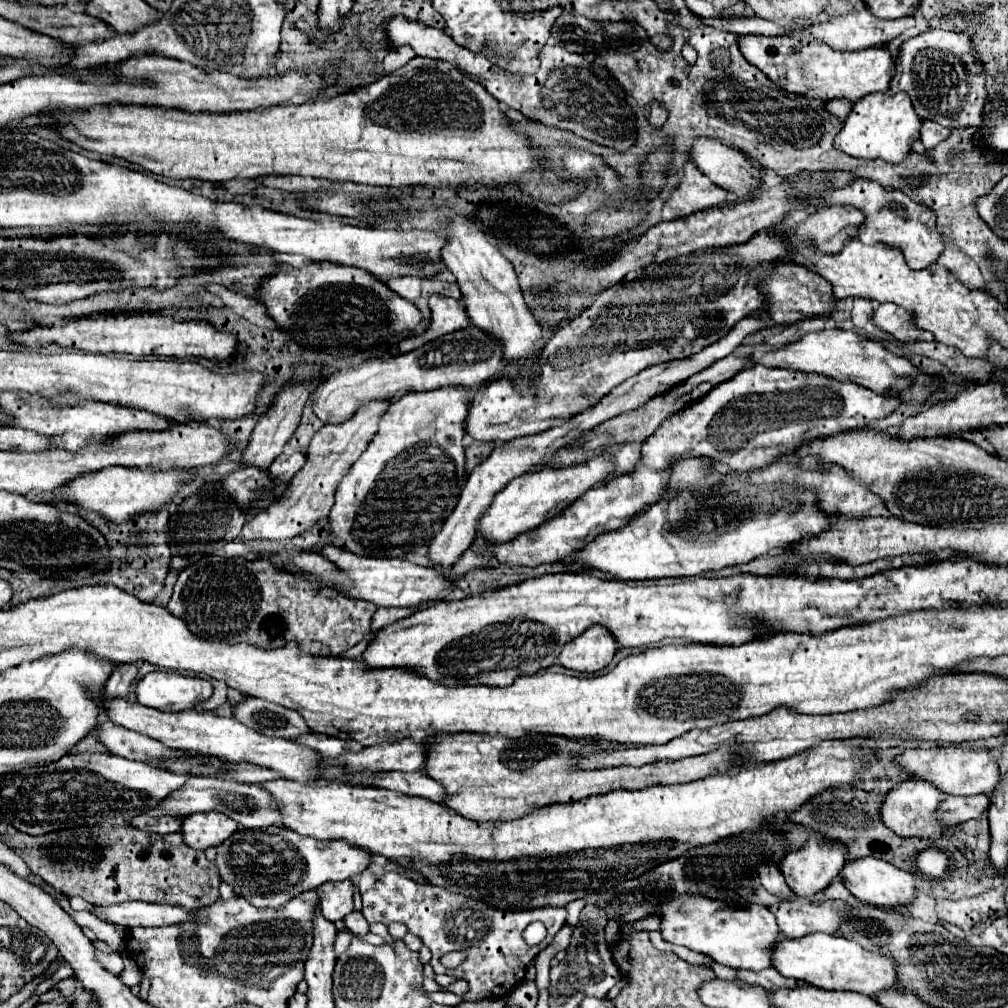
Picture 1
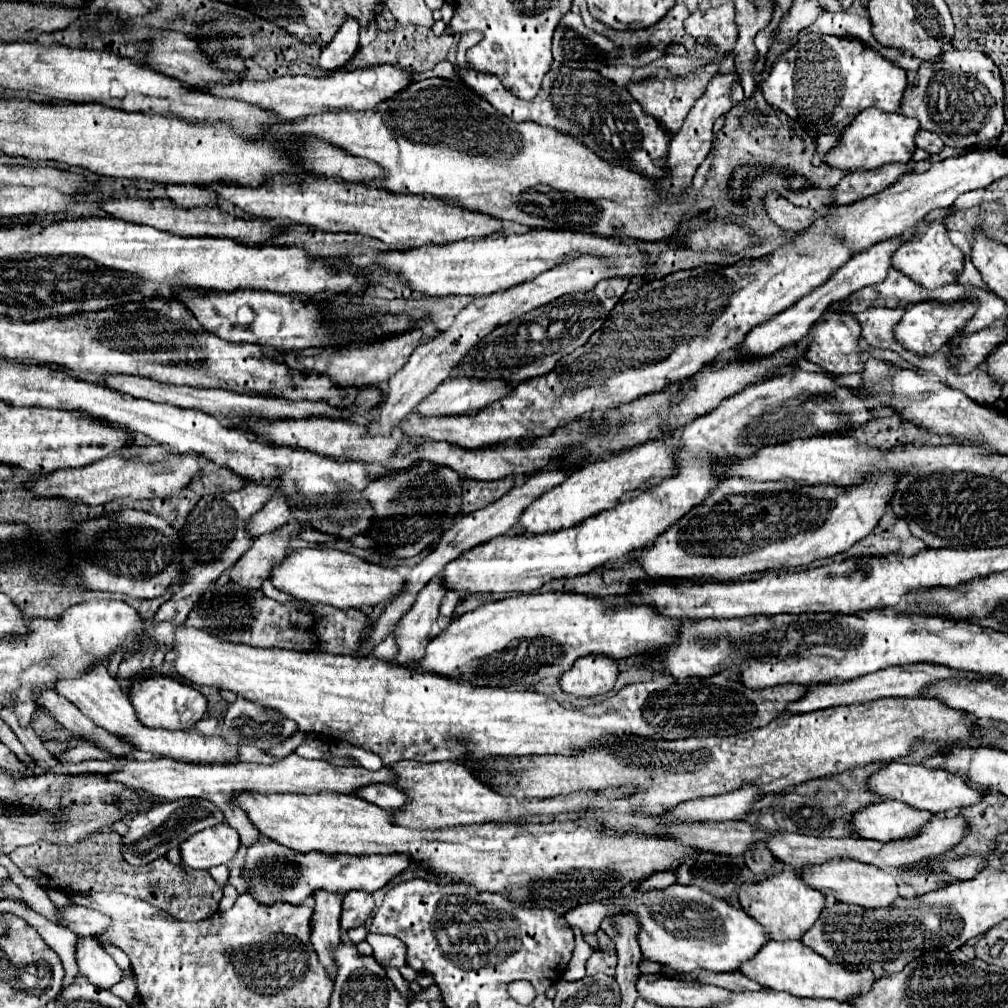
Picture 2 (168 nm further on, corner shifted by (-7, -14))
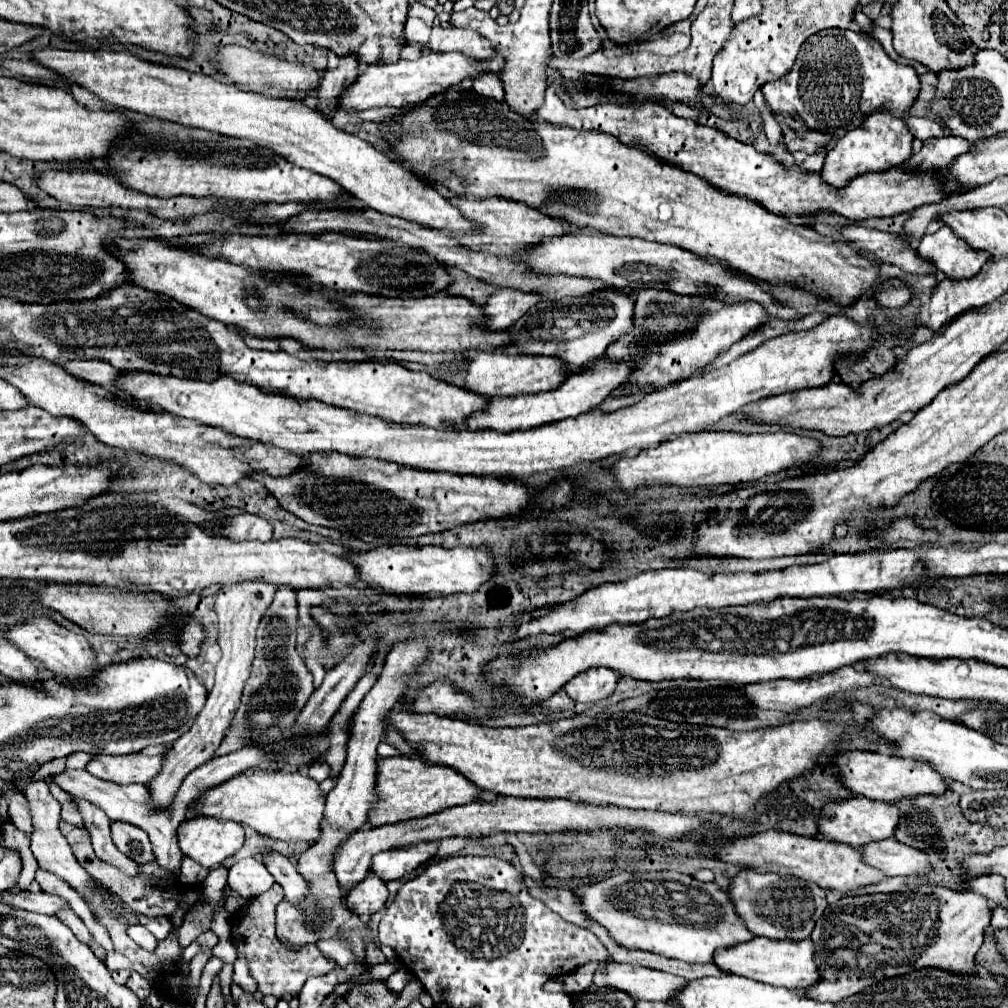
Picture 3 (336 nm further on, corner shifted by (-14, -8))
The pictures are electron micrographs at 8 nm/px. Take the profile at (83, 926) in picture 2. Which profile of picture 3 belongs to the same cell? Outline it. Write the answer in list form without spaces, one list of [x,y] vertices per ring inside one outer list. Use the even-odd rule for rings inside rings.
[[[4,891],[2,901],[6,905],[16,907],[16,909],[26,909],[26,911],[32,911],[32,913],[42,913],[42,915],[56,915],[60,909],[66,909],[68,907],[68,903],[62,897],[48,895],[44,891],[40,891],[40,893],[20,891],[16,895]]]

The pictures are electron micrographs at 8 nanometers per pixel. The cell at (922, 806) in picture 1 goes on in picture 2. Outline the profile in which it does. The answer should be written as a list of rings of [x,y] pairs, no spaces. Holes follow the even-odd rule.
[[[881,801],[859,811],[853,827],[857,827],[857,837],[889,843],[913,839],[919,835],[921,827],[931,821],[931,817],[933,813],[907,807],[901,801]]]

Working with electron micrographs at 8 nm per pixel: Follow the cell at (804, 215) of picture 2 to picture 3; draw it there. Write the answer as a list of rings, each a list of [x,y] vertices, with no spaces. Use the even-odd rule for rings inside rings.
[[[844,227],[842,229],[844,239],[854,243],[854,247],[862,251],[870,251],[870,255],[882,263],[890,263],[900,267],[906,273],[936,273],[936,267],[932,261],[926,261],[916,253],[916,249],[904,241],[900,235],[884,233],[878,229],[866,229],[866,227]]]

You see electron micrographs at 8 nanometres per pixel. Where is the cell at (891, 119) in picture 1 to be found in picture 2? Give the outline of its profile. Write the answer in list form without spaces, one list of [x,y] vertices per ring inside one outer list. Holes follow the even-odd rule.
[[[877,109],[861,111],[861,115],[857,115],[857,119],[853,119],[853,123],[845,127],[845,131],[841,133],[839,145],[833,151],[829,151],[823,157],[823,161],[829,163],[831,167],[847,169],[847,171],[879,169],[889,163],[909,163],[913,151],[917,149],[915,145],[917,131],[919,131],[919,123],[913,117],[901,113],[885,113]]]

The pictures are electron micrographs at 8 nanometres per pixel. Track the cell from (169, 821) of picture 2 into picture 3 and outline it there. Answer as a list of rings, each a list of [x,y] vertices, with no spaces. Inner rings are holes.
[[[112,823],[112,841],[118,847],[118,851],[134,859],[136,863],[154,861],[148,835],[140,827],[128,823]]]

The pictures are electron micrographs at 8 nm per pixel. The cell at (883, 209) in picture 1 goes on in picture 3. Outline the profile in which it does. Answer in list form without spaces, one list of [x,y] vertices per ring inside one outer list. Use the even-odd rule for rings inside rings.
[[[946,225],[936,233],[924,235],[918,245],[918,255],[934,261],[936,269],[948,279],[968,279],[988,261],[988,253],[974,251],[962,237]]]

